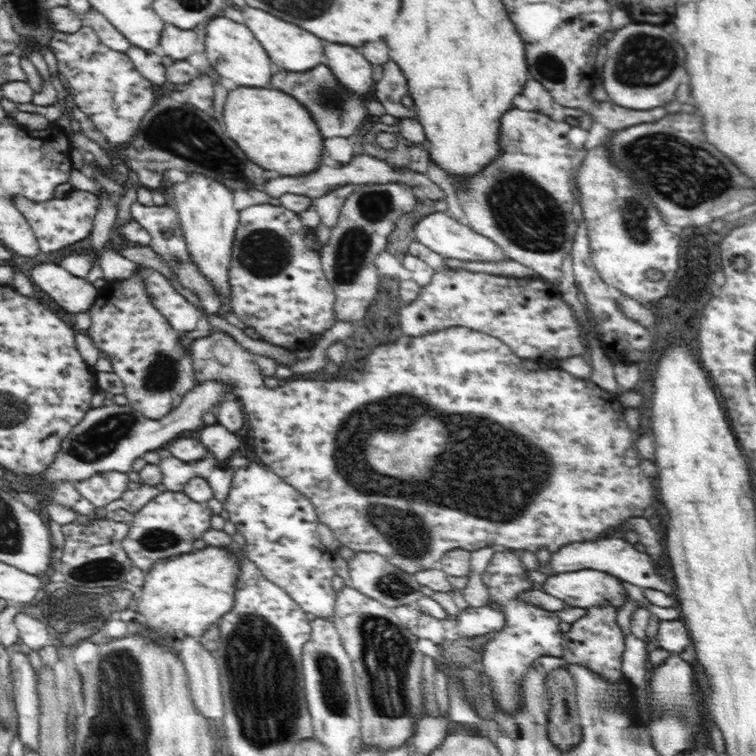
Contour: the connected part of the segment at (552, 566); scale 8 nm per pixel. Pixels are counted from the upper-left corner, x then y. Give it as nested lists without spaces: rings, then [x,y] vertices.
[[[602,536],[598,540],[571,542],[551,553],[551,557],[545,565],[539,562],[539,571],[548,577],[562,574],[562,572],[576,572],[577,570],[584,570],[584,568],[612,574],[622,581],[634,584],[634,586],[658,590],[669,596],[673,602],[676,602],[675,607],[679,606],[675,589],[662,580],[660,575],[656,574],[650,557],[646,553],[638,551],[632,543],[626,542],[626,539]]]

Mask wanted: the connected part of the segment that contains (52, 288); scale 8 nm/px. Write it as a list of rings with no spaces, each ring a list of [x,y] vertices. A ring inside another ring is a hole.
[[[40,264],[29,272],[33,285],[46,292],[60,308],[68,312],[86,312],[91,309],[100,290],[85,279],[72,276],[59,264]]]

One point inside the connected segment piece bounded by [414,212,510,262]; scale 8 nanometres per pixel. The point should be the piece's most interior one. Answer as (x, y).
(447, 237)

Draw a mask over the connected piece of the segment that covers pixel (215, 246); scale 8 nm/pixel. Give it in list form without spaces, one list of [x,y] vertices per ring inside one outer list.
[[[193,173],[186,182],[171,184],[170,194],[174,210],[180,217],[179,223],[186,241],[187,251],[202,276],[214,287],[218,296],[230,300],[231,287],[228,270],[232,260],[235,232],[240,221],[240,212],[234,209],[233,192],[224,183]]]

